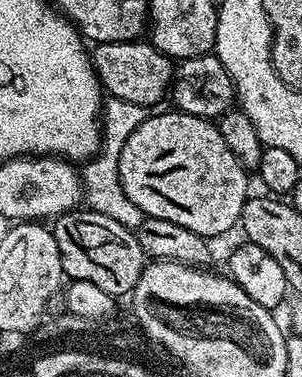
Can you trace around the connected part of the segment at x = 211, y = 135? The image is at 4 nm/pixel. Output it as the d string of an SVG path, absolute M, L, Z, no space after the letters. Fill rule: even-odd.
M177 109L169 110L162 112L161 115L156 115L156 113L149 114L148 119L142 121L142 125L138 125L138 129L134 129L134 133L130 133L126 145L122 145L122 153L120 154L122 189L126 189L126 197L130 197L130 201L134 201L134 205L138 205L138 209L142 209L145 216L149 219L174 221L174 225L182 225L182 229L190 229L194 233L205 237L224 235L232 226L235 228L239 224L244 202L250 198L250 191L248 191L249 172L244 170L244 166L234 157L234 153L230 153L226 141L222 141L222 133L215 122L200 119L198 116L187 115L186 112Z

